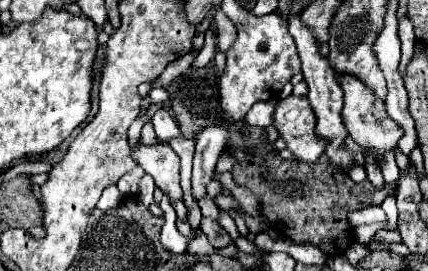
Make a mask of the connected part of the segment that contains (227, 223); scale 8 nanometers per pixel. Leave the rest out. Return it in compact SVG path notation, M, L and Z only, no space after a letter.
M221 211L221 217L219 217L219 225L229 233L229 237L231 237L231 241L237 241L239 239L239 231L237 231L237 225L235 225L235 221L225 213L225 211Z

